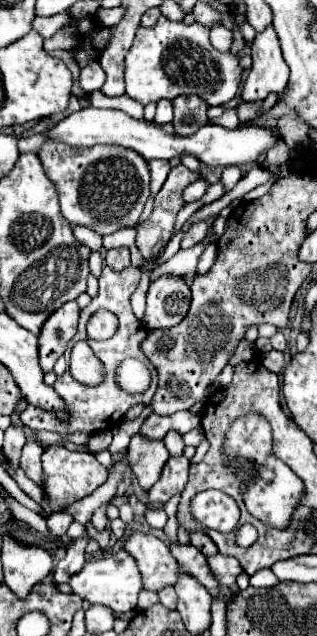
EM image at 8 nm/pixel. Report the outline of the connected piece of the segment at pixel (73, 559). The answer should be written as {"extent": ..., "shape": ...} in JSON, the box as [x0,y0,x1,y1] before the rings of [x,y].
{"extent":[54,533,90,583],"shape":[[[86,533],[84,537],[72,539],[66,545],[66,557],[54,569],[54,581],[56,583],[68,583],[68,577],[82,569],[82,565],[84,565],[84,551],[86,551],[88,541],[90,541],[90,537]]]}

